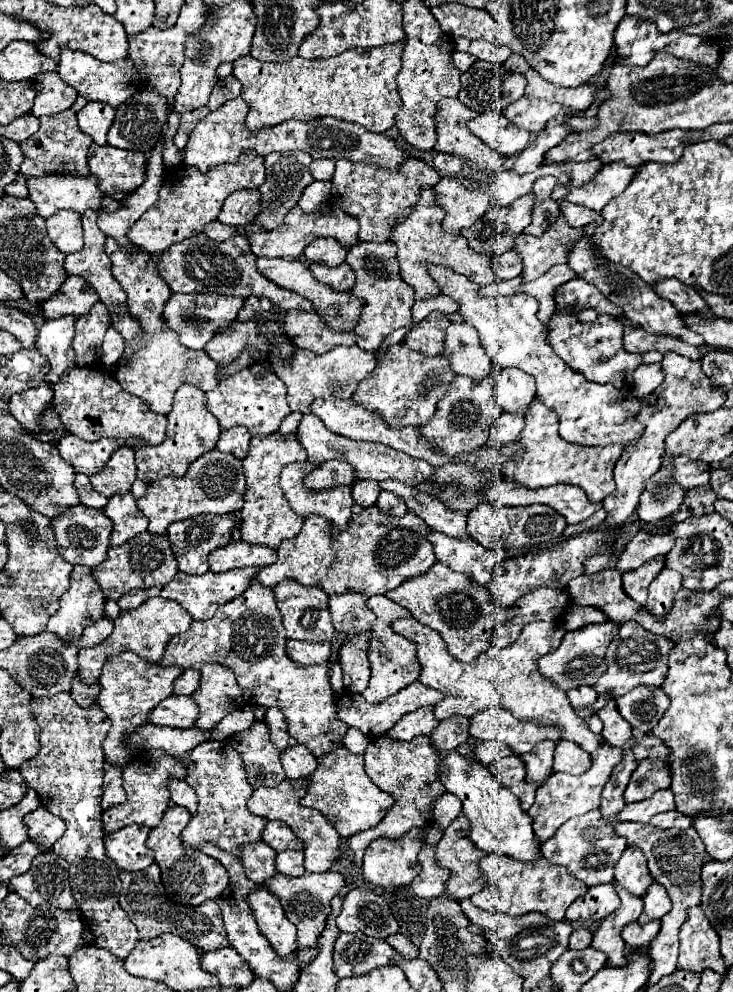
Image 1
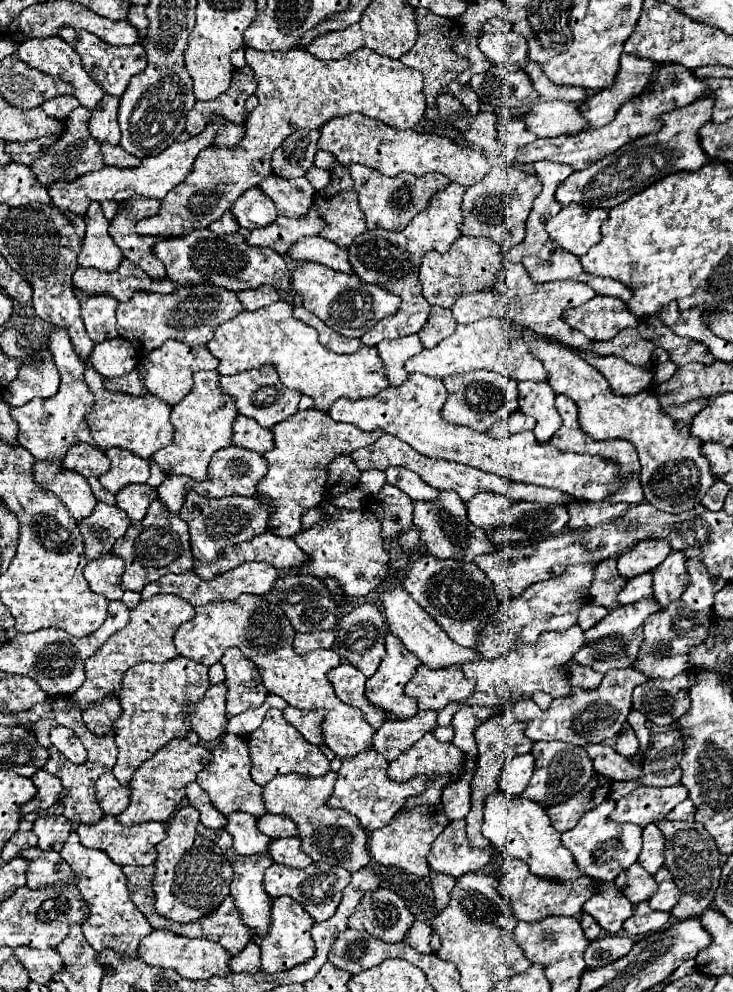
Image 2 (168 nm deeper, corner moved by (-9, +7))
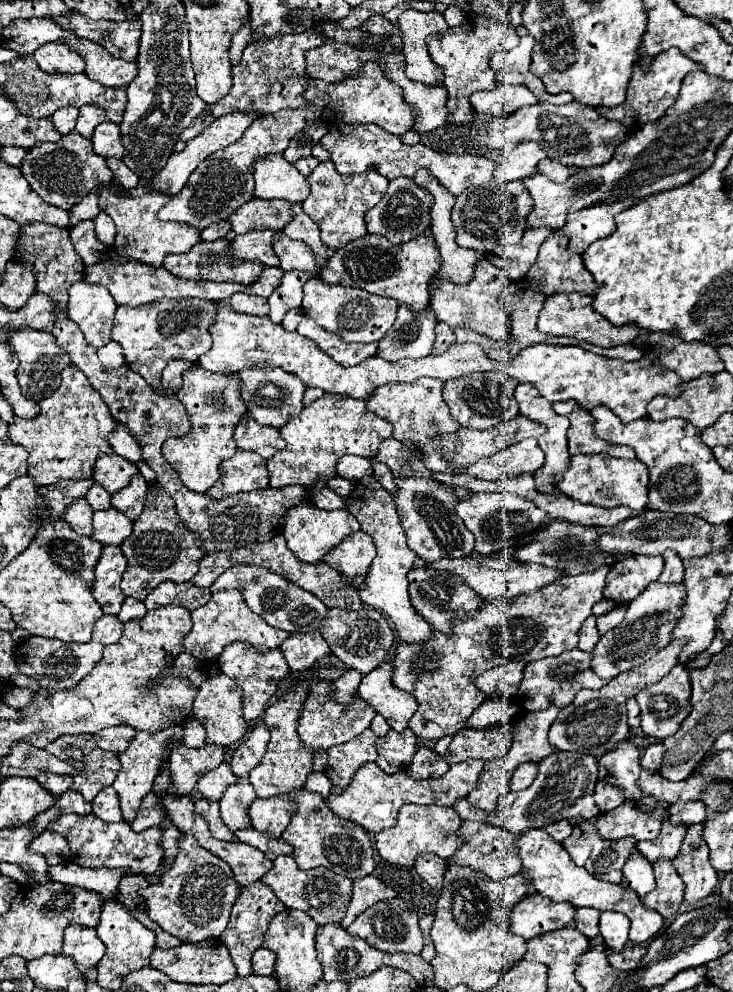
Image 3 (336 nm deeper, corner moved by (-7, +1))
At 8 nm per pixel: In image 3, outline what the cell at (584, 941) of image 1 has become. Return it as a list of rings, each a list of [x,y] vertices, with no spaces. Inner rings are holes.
[[[580,907],[576,909],[576,929],[586,935],[588,939],[594,939],[598,935],[598,915],[600,911],[588,909],[588,907]]]

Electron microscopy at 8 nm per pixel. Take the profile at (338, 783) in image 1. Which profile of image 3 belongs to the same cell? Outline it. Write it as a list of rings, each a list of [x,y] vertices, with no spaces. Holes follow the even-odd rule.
[[[466,759],[464,763],[452,765],[438,779],[422,779],[422,781],[416,781],[416,779],[410,779],[404,771],[402,773],[388,775],[376,763],[364,763],[356,771],[356,775],[352,777],[350,785],[342,793],[336,793],[334,787],[330,789],[330,795],[326,797],[326,805],[328,805],[328,809],[334,815],[358,823],[368,833],[378,833],[378,831],[384,831],[384,829],[390,829],[390,827],[396,825],[398,809],[404,803],[452,807],[458,797],[466,797],[468,791],[476,787],[480,771],[482,771],[482,759]]]

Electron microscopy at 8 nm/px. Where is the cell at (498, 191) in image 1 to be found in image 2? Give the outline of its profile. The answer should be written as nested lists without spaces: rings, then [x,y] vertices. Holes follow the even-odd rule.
[[[450,183],[444,191],[436,193],[430,201],[430,207],[416,215],[410,225],[404,231],[386,231],[386,229],[374,229],[366,231],[356,241],[348,247],[348,261],[352,263],[354,273],[366,281],[384,287],[386,291],[402,297],[400,311],[394,317],[388,317],[386,321],[378,323],[370,331],[362,335],[364,345],[378,345],[382,339],[396,339],[396,337],[406,337],[412,333],[418,333],[422,325],[428,319],[430,305],[422,297],[420,281],[418,281],[418,269],[424,253],[436,251],[436,253],[446,253],[450,245],[460,237],[460,221],[462,221],[462,211],[460,211],[460,201],[462,201],[464,187]]]

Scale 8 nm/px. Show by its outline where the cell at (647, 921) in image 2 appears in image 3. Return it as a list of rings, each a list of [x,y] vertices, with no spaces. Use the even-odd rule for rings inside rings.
[[[526,829],[526,831],[522,831],[518,835],[518,839],[514,841],[514,845],[518,849],[518,857],[522,859],[522,869],[524,869],[526,877],[530,879],[532,887],[540,895],[544,895],[544,897],[548,897],[552,901],[574,903],[574,907],[594,907],[598,911],[606,911],[608,909],[608,911],[624,913],[632,921],[630,941],[634,945],[650,941],[662,929],[664,919],[656,911],[646,909],[642,905],[640,897],[634,891],[626,889],[622,885],[616,885],[616,883],[594,879],[584,867],[574,865],[574,861],[570,859],[570,855],[562,847],[562,843],[554,841],[544,829]]]

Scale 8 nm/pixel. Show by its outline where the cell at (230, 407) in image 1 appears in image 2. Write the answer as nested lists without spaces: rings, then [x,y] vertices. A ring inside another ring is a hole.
[[[272,365],[256,367],[256,369],[250,369],[250,371],[244,371],[244,373],[236,373],[236,375],[222,375],[220,385],[230,397],[234,397],[238,413],[258,421],[262,427],[270,429],[276,423],[288,419],[290,415],[294,415],[298,411],[300,393],[296,393],[294,389],[284,387],[280,383],[280,377],[278,377],[276,369],[272,369]]]

